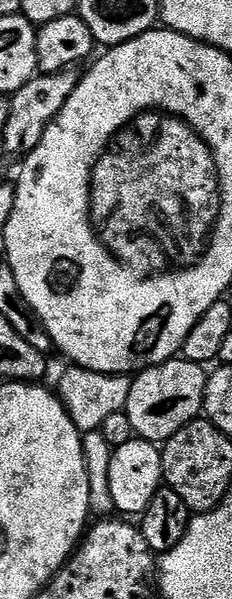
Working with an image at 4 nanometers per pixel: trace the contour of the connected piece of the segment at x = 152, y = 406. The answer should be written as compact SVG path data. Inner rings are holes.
M173 358L135 373L126 409L133 433L141 440L148 440L157 446L163 445L164 441L178 434L182 426L203 413L208 378L205 365L183 358Z

